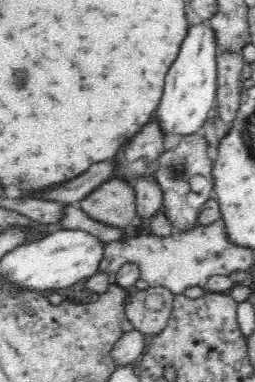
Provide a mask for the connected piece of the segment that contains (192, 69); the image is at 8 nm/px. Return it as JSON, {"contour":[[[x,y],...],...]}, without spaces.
{"contour":[[[191,18],[186,31],[179,53],[165,75],[165,89],[157,109],[157,118],[165,135],[184,136],[197,132],[203,127],[216,99],[219,49],[215,30],[206,20]]]}

